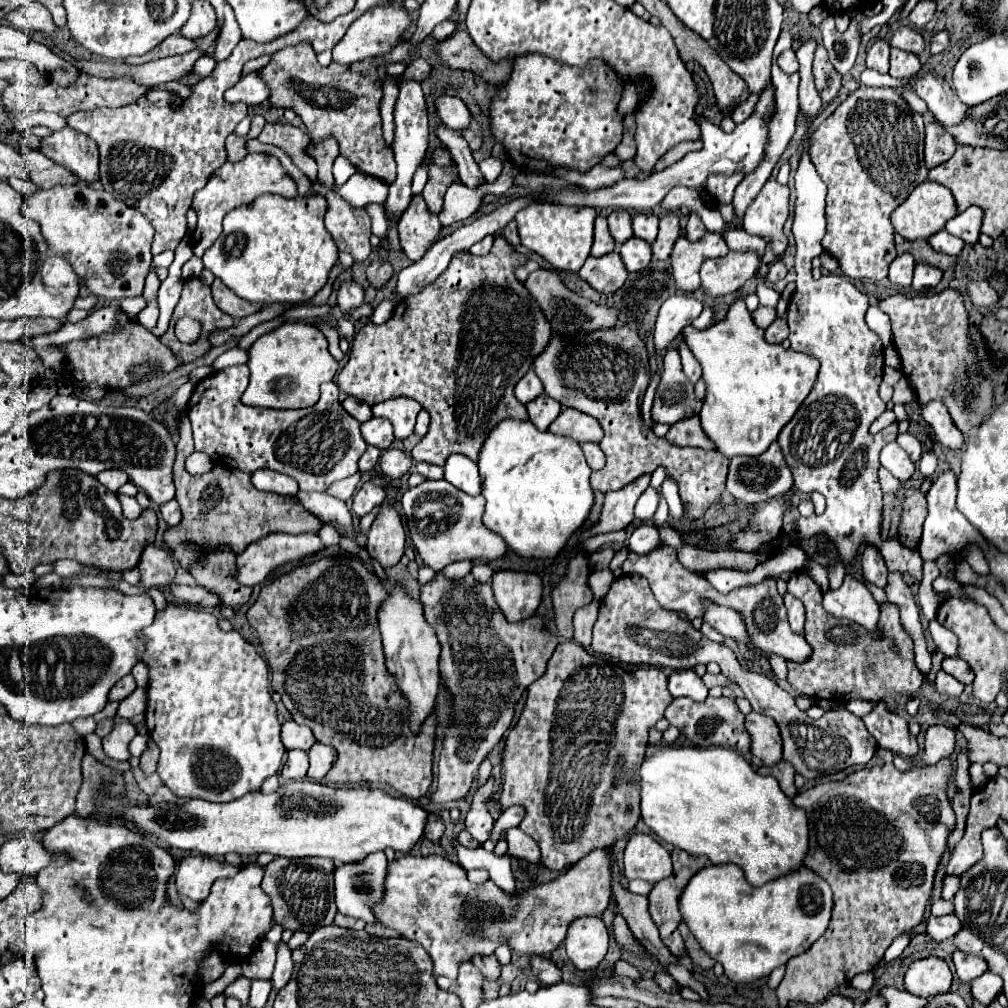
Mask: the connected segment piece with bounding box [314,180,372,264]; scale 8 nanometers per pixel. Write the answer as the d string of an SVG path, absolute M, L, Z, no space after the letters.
M318 180L314 182L316 192L324 192L328 198L326 212L326 230L332 234L340 252L348 252L356 264L362 264L370 252L370 218L364 208L354 208L348 202L340 200L330 188L322 186Z

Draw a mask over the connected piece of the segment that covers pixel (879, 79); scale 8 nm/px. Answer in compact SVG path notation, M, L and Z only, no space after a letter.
M864 70L862 76L860 76L860 82L864 86L890 86L890 88L896 88L896 86L906 84L908 80L896 80L890 74L880 74L880 72L874 72L874 70Z

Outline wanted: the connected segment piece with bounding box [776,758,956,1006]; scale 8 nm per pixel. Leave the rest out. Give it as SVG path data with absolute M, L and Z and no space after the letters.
M942 758L934 766L908 772L896 770L894 764L882 764L856 770L836 782L834 788L830 788L830 782L816 784L794 796L794 804L806 810L810 824L810 852L804 864L830 884L834 908L828 930L804 954L788 960L786 974L776 988L776 996L782 1006L790 1000L804 1004L826 1000L832 990L882 960L886 948L896 936L924 920L924 910L932 896L934 876L946 850L948 836L956 824L954 810L946 794L952 772L954 764L950 758Z

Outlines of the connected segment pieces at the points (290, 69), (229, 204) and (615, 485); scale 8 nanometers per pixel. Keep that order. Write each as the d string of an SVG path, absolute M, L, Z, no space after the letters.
M298 44L276 52L268 66L258 70L266 86L270 88L268 102L278 108L290 108L306 124L312 144L318 144L326 138L334 138L340 146L340 154L346 156L360 172L386 180L388 184L396 178L396 162L392 150L382 138L382 120L380 120L380 98L382 82L378 68L370 62L356 64L336 64L320 66L316 54L308 44Z
M246 154L242 160L226 162L216 172L212 172L206 186L200 188L192 200L192 210L198 216L198 226L194 230L194 256L202 256L212 246L212 242L220 236L222 220L230 210L242 204L250 204L262 194L280 194L284 198L294 198L298 194L294 180L284 172L278 158L274 156Z
M628 326L604 328L584 336L580 334L568 342L554 334L548 348L534 360L532 366L548 396L556 398L562 406L576 408L596 418L604 428L600 448L606 454L606 466L590 476L594 490L620 490L638 476L646 472L652 474L662 464L666 466L666 474L678 480L684 508L692 518L700 518L706 508L720 502L728 474L728 458L702 448L674 446L668 444L668 440L658 438L652 430L644 430L640 406L650 374L646 348L636 330L630 330Z

